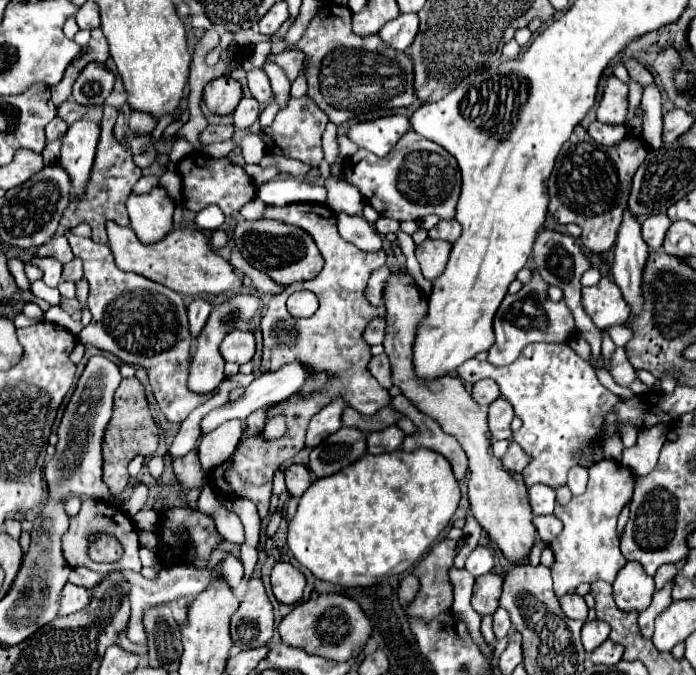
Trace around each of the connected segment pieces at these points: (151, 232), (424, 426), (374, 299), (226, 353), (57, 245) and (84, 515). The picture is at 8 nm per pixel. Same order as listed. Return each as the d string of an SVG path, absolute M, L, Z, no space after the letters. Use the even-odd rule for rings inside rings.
M155 186L147 194L131 192L127 200L131 228L145 244L159 242L173 228L173 210L175 202L161 186Z
M403 394L395 396L393 402L391 402L391 406L395 410L399 410L401 414L405 414L407 418L411 418L417 424L417 428L419 428L417 434L405 436L405 442L403 442L403 450L405 452L413 452L417 448L427 448L427 450L439 452L439 454L443 454L449 460L455 478L457 480L465 478L469 462L467 462L467 456L465 456L463 448L459 446L459 442L453 436L445 434L441 430L441 426L433 418L429 418L427 414L423 414L421 410L417 410L413 406L413 402L407 400Z
M379 268L375 270L375 274L371 274L369 278L369 284L367 284L367 298L373 306L381 306L383 304L383 288L385 288L385 282L389 278L389 268Z
M234 329L221 344L221 354L227 362L245 364L255 354L255 336L251 330Z
M55 236L51 238L47 244L43 244L39 250L37 250L37 256L39 258L55 258L59 260L61 264L67 264L73 260L73 252L71 248L67 246L67 238L65 236Z
M85 498L83 500L83 506L81 506L81 512L77 516L71 518L71 526L67 530L67 534L63 536L63 554L69 562L71 568L75 566L87 566L95 572L111 572L111 570L123 570L123 568L129 568L129 570L135 570L139 572L141 570L141 560L139 560L139 540L137 540L137 530L135 526L131 524L131 520L117 508L113 508L111 504L105 504L103 500L95 500L95 498ZM97 534L111 534L119 540L119 544L123 546L123 556L113 562L113 564L99 564L99 562L93 562L89 560L89 546L93 542L93 536Z

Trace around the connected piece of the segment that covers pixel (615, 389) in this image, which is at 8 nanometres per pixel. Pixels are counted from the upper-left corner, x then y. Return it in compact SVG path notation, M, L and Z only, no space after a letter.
M601 366L601 368L597 368L597 378L599 378L599 382L601 382L607 390L611 390L613 394L621 394L621 396L631 396L631 394L633 394L631 390L627 390L627 388L623 388L623 386L619 386L603 366Z

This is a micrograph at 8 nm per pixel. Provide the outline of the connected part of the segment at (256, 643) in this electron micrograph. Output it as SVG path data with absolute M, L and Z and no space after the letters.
M261 578L249 580L249 590L231 618L231 638L241 650L265 646L273 636L273 606Z

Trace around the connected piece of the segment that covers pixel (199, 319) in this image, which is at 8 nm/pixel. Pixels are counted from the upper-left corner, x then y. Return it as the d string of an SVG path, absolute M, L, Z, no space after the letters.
M195 296L193 302L189 304L189 330L191 330L193 338L197 338L199 332L203 330L205 322L209 318L209 312L211 312L211 302Z

